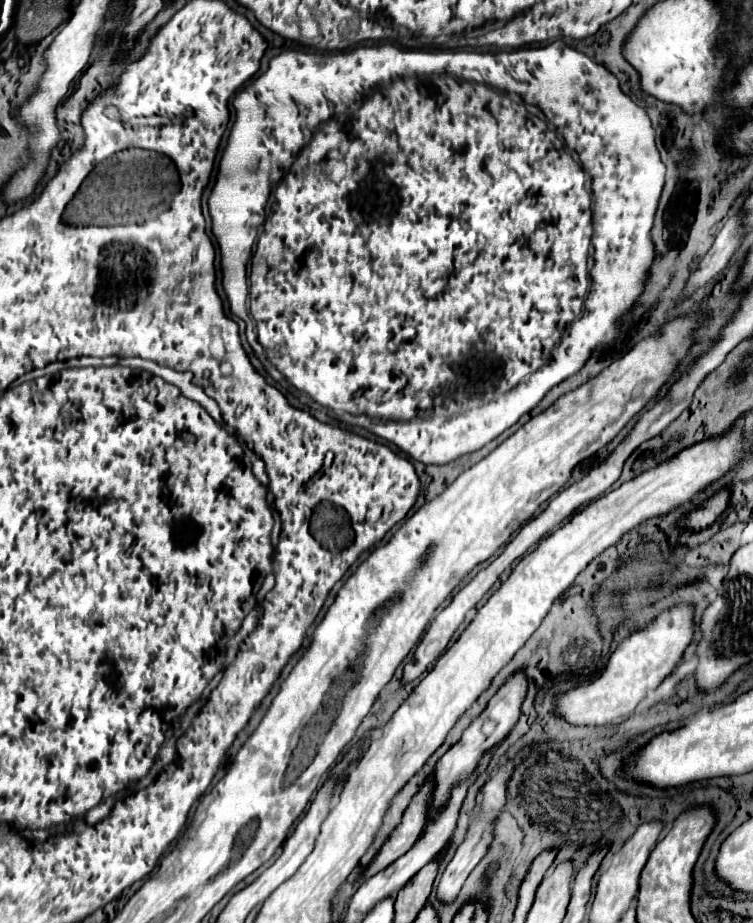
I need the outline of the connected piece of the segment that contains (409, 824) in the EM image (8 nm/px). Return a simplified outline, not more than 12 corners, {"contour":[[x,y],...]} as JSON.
{"contour":[[432,776],[416,800],[404,812],[400,828],[376,856],[372,874],[384,870],[418,840],[424,824],[424,794]]}

